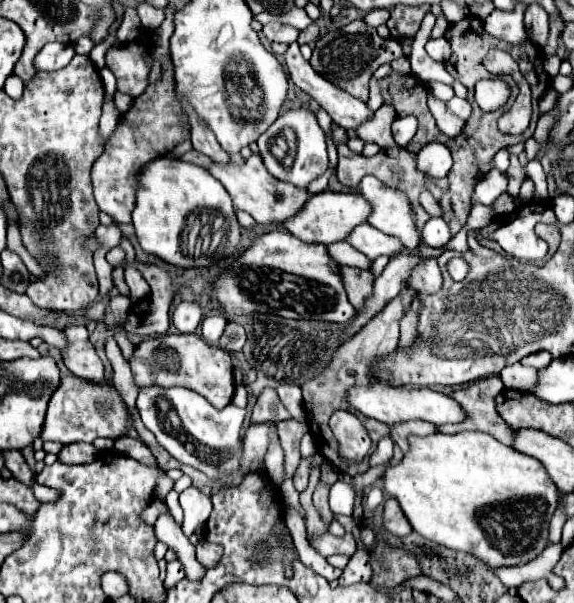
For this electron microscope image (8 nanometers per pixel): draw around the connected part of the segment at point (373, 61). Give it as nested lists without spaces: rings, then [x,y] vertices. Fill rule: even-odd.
[[[357,19],[357,21],[341,27],[339,31],[319,37],[319,41],[313,49],[311,65],[323,79],[331,81],[333,85],[347,91],[349,95],[353,95],[361,101],[367,101],[369,99],[369,81],[371,81],[375,69],[379,65],[399,59],[403,55],[405,55],[403,45],[399,41],[381,39],[373,27],[369,27],[369,25],[365,25],[365,21]]]

